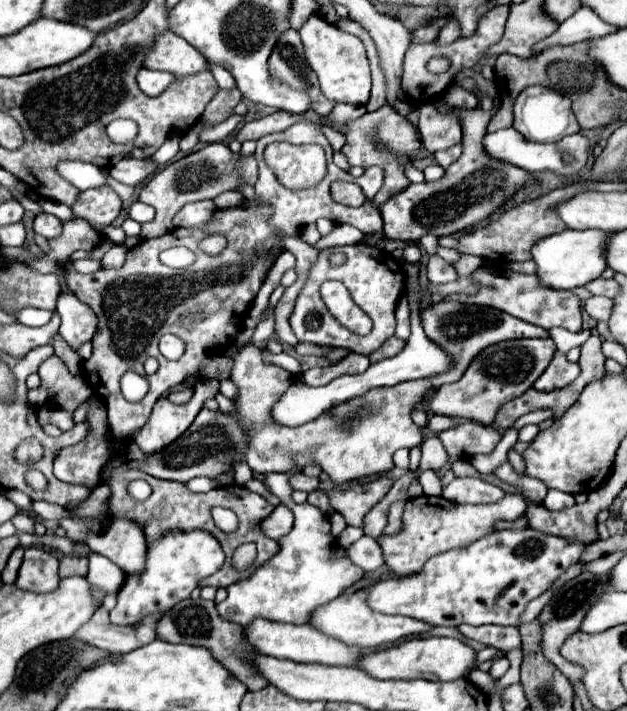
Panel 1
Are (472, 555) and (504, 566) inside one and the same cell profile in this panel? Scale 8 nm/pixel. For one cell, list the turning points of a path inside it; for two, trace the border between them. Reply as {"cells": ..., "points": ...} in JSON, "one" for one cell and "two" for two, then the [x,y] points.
{"cells":"one","points":[[491,553]]}

